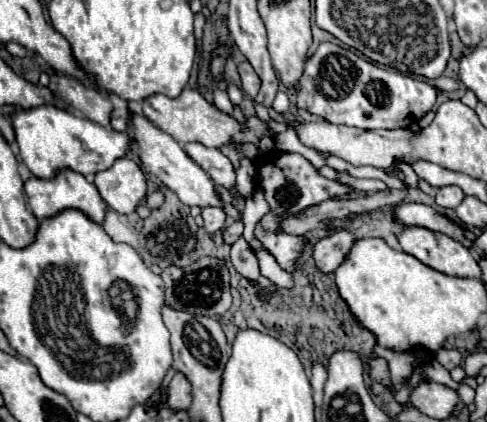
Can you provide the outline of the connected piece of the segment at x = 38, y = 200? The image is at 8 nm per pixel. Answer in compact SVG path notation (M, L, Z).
M58 170L54 178L30 178L24 182L24 194L26 194L26 202L32 210L32 214L36 218L48 218L48 216L54 216L66 208L78 208L82 210L90 220L102 224L104 220L104 212L106 212L106 204L104 200L100 198L96 186L92 182L88 182L82 174L74 172L74 170Z

